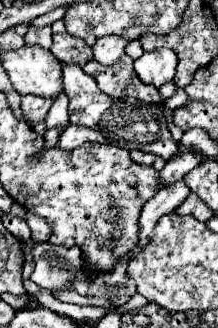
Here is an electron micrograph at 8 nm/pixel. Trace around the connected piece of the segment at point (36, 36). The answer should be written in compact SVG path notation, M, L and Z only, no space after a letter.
M51 27L29 29L25 35L25 45L39 45L43 49L51 49Z

